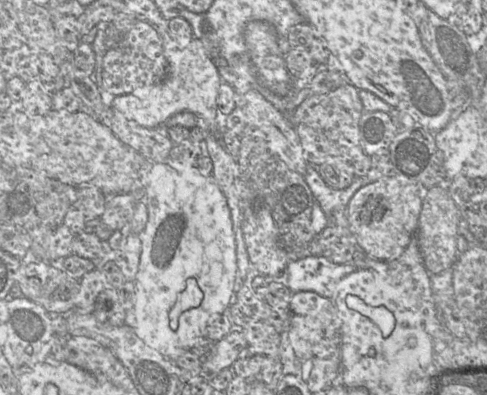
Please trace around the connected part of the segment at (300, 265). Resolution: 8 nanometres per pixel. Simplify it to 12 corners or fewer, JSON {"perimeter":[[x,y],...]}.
{"perimeter":[[326,256],[290,261],[287,287],[330,299],[336,284],[355,271]]}

